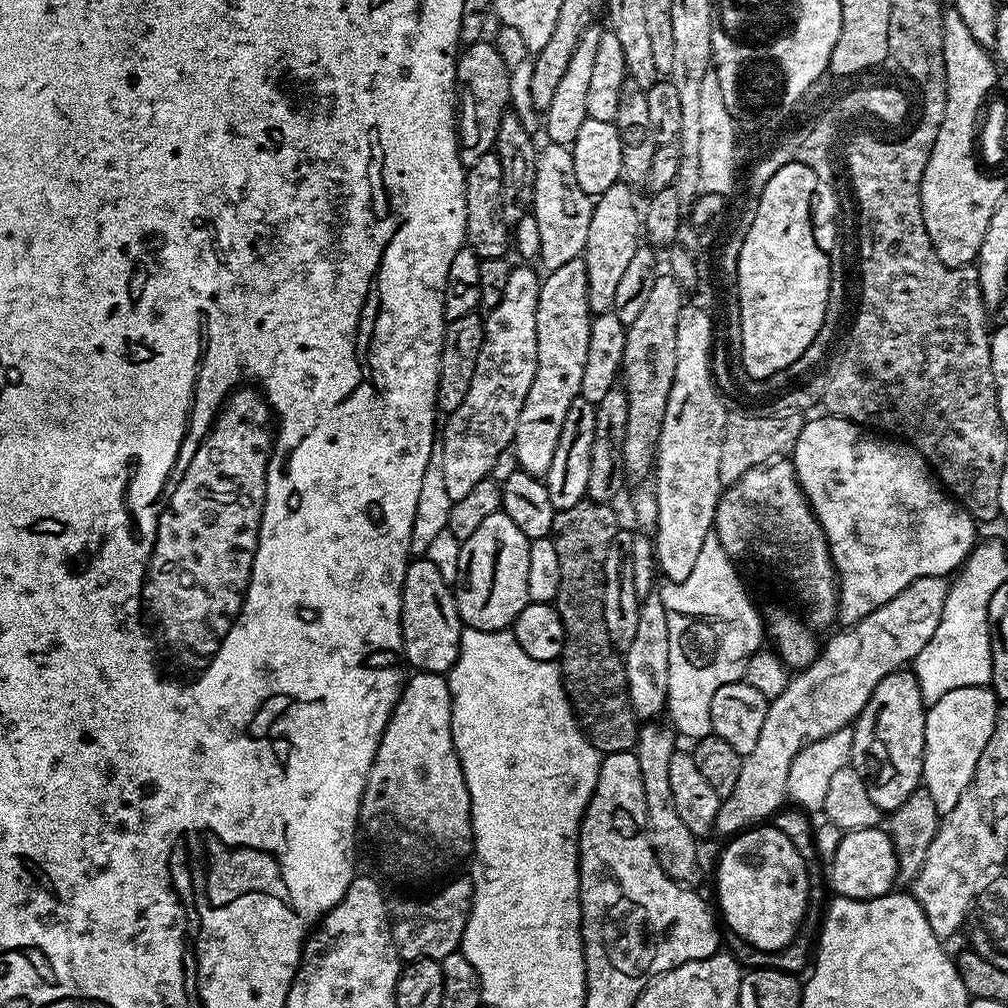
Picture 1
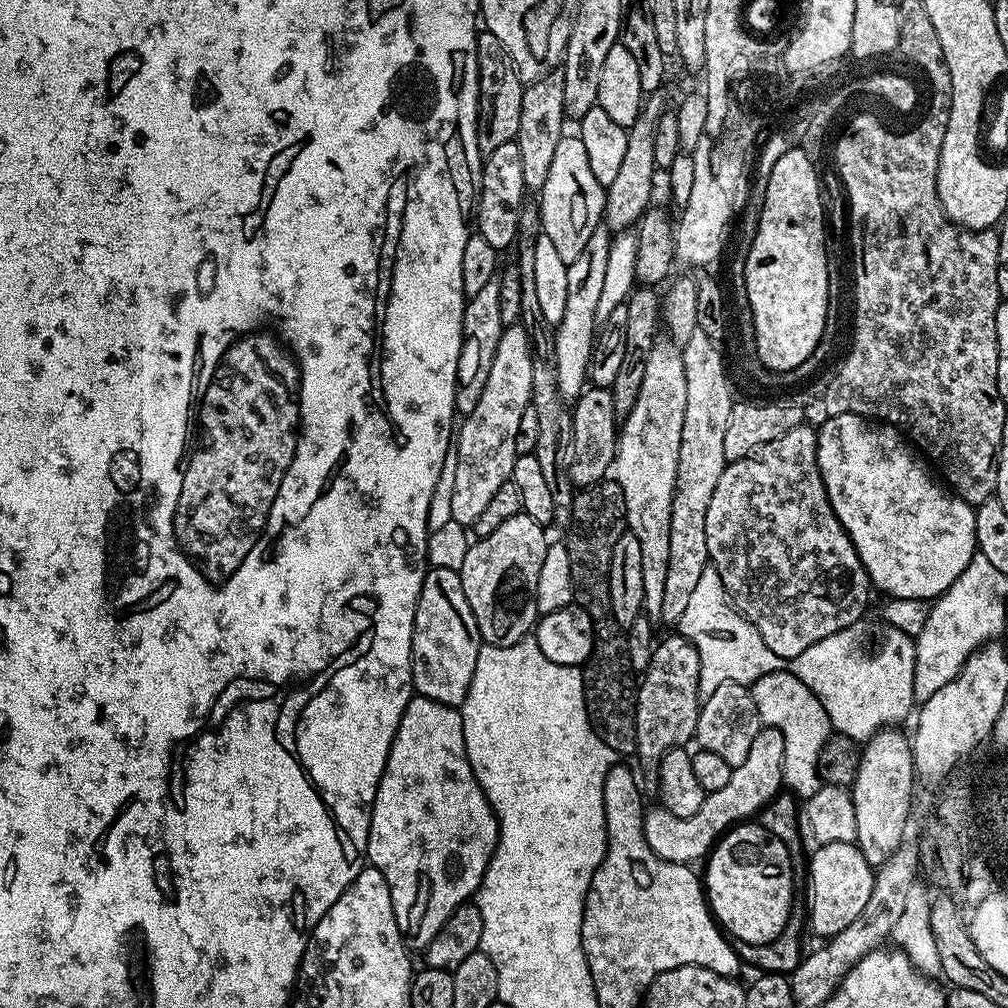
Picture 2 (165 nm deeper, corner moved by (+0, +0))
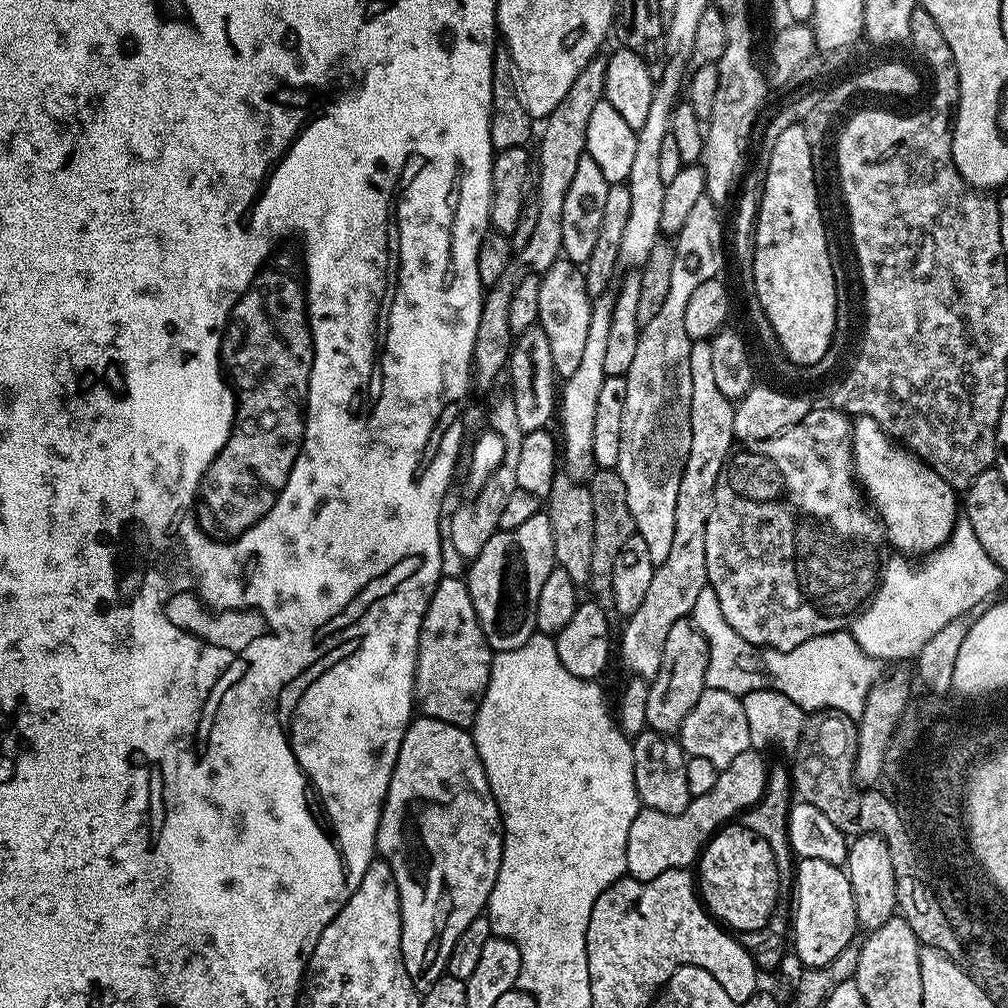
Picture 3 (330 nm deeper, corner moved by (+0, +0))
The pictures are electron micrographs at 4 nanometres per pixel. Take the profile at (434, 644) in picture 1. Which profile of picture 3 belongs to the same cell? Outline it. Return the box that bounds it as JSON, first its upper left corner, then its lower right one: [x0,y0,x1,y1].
[414,575,492,729]

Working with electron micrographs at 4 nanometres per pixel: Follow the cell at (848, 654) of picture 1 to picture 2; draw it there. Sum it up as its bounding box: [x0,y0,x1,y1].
[644,727,782,865]

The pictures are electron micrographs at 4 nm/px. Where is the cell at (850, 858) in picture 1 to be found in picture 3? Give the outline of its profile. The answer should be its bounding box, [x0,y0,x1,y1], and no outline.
[790,858,858,969]

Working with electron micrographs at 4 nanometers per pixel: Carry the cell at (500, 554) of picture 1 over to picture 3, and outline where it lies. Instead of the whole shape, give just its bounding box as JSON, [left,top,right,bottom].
[466,510,554,653]

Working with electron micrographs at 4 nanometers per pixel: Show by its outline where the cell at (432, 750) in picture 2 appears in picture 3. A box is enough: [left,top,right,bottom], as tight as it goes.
[376,714,504,993]

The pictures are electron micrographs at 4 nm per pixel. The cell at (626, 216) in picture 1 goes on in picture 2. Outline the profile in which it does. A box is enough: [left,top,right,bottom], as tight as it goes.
[604,91,666,233]

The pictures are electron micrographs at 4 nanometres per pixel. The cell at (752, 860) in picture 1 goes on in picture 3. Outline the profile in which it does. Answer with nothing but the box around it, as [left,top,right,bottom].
[698,823,782,933]

